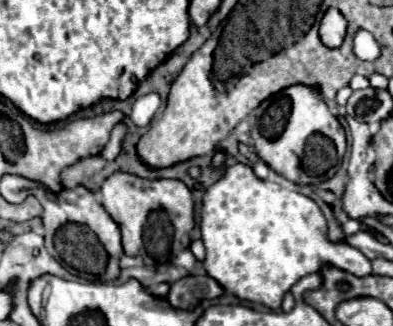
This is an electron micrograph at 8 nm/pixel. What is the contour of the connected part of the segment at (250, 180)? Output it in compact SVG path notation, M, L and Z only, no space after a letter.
M243 163L225 169L225 177L205 191L201 207L201 239L207 251L203 267L223 291L237 299L251 301L269 309L279 309L283 295L309 273L317 273L323 265L333 265L355 275L369 275L371 261L355 247L347 243L331 243L327 237L327 221L319 205L300 193L297 185L270 171L266 180L259 179L255 171Z

